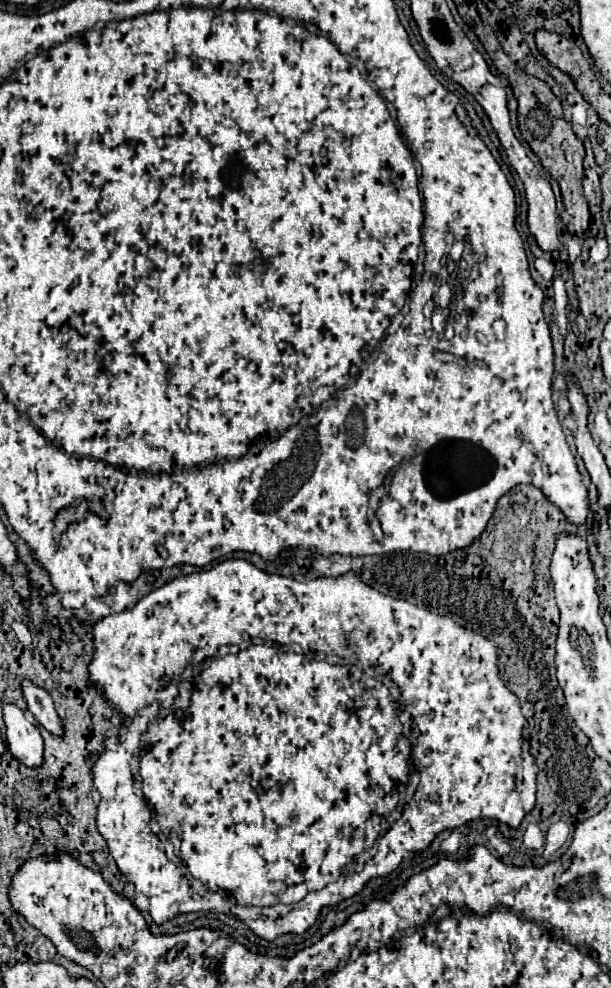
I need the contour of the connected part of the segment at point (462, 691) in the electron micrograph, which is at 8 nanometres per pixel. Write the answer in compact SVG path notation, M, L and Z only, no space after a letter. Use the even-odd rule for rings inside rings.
M224 560L224 562L216 564L212 570L198 572L198 574L188 574L188 576L178 576L178 578L174 578L174 580L166 582L164 586L160 586L160 588L156 588L156 590L148 592L148 594L146 594L146 596L144 596L144 598L142 598L142 600L140 600L134 608L130 608L130 610L126 610L126 612L122 612L122 614L116 614L116 616L106 616L106 618L98 620L98 622L94 624L94 628L92 628L92 634L94 634L94 656L92 656L90 664L88 664L90 686L92 686L92 688L96 688L96 690L104 696L104 700L112 706L112 710L116 710L116 712L120 714L120 718L122 718L122 726L120 726L120 732L118 732L118 748L116 748L116 750L104 750L104 752L98 756L98 760L96 760L96 764L92 766L92 770L90 770L90 774L92 774L92 784L94 784L94 788L96 788L96 790L100 792L100 796L102 796L100 806L98 806L96 824L98 824L98 832L102 834L102 838L104 838L104 840L106 840L106 844L108 844L108 850L110 850L110 854L112 854L114 862L118 864L118 870L120 870L122 874L126 874L126 878L134 884L134 888L136 888L138 892L142 892L142 894L150 900L150 916L152 916L152 920L154 920L156 924L164 924L164 922L168 922L168 920L176 918L178 914L186 914L186 912L214 912L214 908L216 908L216 910L222 910L222 908L224 908L222 912L236 912L236 916L238 916L240 920L244 920L244 922L248 924L248 928L250 928L256 936L260 936L260 938L264 938L264 940L268 940L268 942L276 940L276 938L278 938L278 936L282 936L282 934L304 934L310 926L314 926L314 922L318 920L320 910L322 910L324 906L332 906L332 904L338 904L338 902L346 900L346 898L352 898L354 894L358 894L358 892L366 886L366 882L368 882L370 878L378 878L378 876L388 876L388 874L392 874L392 872L394 872L394 870L396 870L396 868L398 868L404 860L412 858L412 856L414 856L416 852L420 852L420 850L426 850L426 848L432 844L432 840L434 840L440 832L444 832L444 830L452 830L452 828L458 828L458 826L462 826L462 824L466 824L466 822L470 822L470 820L480 820L480 818L496 818L498 822L504 822L508 828L518 828L518 826L520 826L520 822L522 822L522 818L524 818L524 816L526 816L526 814L528 814L528 812L536 806L536 776L538 776L538 766L536 766L534 756L530 754L530 726L528 726L528 720L524 718L524 714L522 714L522 710L520 710L520 700L518 700L518 696L516 696L510 688L506 688L506 684L504 684L504 680L502 680L502 676L500 676L500 670L498 670L498 650L496 650L496 644L494 644L492 640L488 640L486 636L482 636L482 634L474 632L472 628L466 628L466 626L462 626L462 624L454 622L450 616L440 616L440 614L430 612L428 608L418 608L418 606L414 606L414 604L410 604L410 602L406 602L406 600L398 600L398 598L392 598L392 596L380 594L380 592L378 592L378 590L374 590L370 584L362 582L362 580L360 580L354 572L346 572L346 574L338 576L338 578L316 578L316 580L310 580L310 582L298 582L298 580L294 580L294 578L286 578L286 576L278 576L278 574L268 574L268 572L262 572L262 570L258 570L254 564L250 564L248 560ZM246 638L274 640L276 644L300 644L304 653L312 651L322 653L326 656L338 656L341 659L346 660L346 663L351 664L352 666L348 666L348 664L330 664L330 662L326 662L326 660L308 660L306 656L296 654L296 652L288 652L286 648L280 648L280 646L252 646L252 648L244 648L244 650L240 650L238 654L228 654L228 656L224 656L224 658L216 658L216 660L214 660L208 668L202 668L202 670L200 670L200 672L196 672L190 680L182 680L182 682L178 682L178 684L176 684L176 686L178 686L178 696L174 698L172 706L170 706L170 708L162 708L162 710L160 710L160 714L158 714L152 722L148 722L148 728L146 728L148 708L154 704L154 700L158 700L158 696L166 696L166 694L170 696L170 688L166 688L166 676L178 676L178 672L182 672L182 668L186 668L188 664L198 664L198 662L202 662L204 658L218 654L218 648L220 648L220 646L224 646L224 644L242 644ZM384 672L388 672L388 674L392 676L392 680L398 684L398 688L402 690L402 708L406 708L406 710L412 714L412 720L414 720L414 724L416 724L416 726L418 726L418 730L420 730L420 736L418 736L418 742L416 742L416 746L414 746L414 748L412 748L412 744L408 742L408 738L404 736L404 724L402 724L402 722L400 722L400 718L398 718L398 714L400 714L400 702L398 702L398 700L394 700L394 698L390 696L388 688L386 688L382 682L378 682L378 680L376 680L376 678L381 679ZM142 728L146 728L146 732L140 736L140 748L142 748L144 752L142 752L142 756L140 756L140 760L138 760L138 776L140 776L140 780L142 780L142 792L144 792L146 802L152 806L154 818L156 818L156 822L158 822L158 826L160 826L162 836L164 836L164 838L166 838L166 840L174 846L174 852L176 852L176 854L178 854L178 858L184 862L184 866L186 866L188 874L192 874L192 878L200 880L200 882L202 882L202 886L204 886L208 892L220 892L220 890L224 890L224 892L226 892L226 900L228 900L228 902L236 902L236 904L240 904L240 906L298 904L298 902L302 902L302 900L304 900L310 892L314 892L314 894L310 894L310 900L306 900L306 904L298 904L298 908L292 908L292 910L288 910L288 914L284 914L282 918L274 920L274 918L266 918L266 914L264 914L260 908L230 908L230 904L226 904L226 900L222 900L222 896L200 896L200 894L194 894L194 892L190 890L190 886L188 886L188 882L186 882L184 874L182 874L182 872L174 866L174 862L172 862L172 860L168 860L168 858L166 858L162 840L154 840L154 834L152 834L152 832L150 832L150 828L148 828L148 824L150 824L150 808L146 808L146 804L142 804L142 792L138 792L138 784L134 784L134 776L132 776L132 774L134 774L134 756L138 756L138 732L142 732ZM412 762L414 762L416 772L420 774L420 782L418 782L416 794L414 794L414 796L410 798L410 802L404 806L402 818L400 818L398 822L394 822L394 824L392 824L392 828L390 828L390 824L388 824L390 814L392 814L392 812L398 808L398 804L406 798L406 788L410 786ZM376 842L378 842L378 854L366 862L364 870L362 870L360 874L350 874L350 872L348 872L344 878L340 878L340 876L344 874L344 868L346 868L346 866L350 866L358 854L362 854L364 850L370 850L372 846L376 846Z

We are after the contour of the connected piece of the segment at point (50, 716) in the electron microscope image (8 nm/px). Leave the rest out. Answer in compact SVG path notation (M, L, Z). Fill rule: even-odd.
M22 680L22 692L24 692L24 698L26 698L26 704L28 704L28 710L34 714L34 718L52 734L62 734L62 724L58 720L58 714L54 710L54 702L50 698L50 694L36 686L34 682L30 680Z

